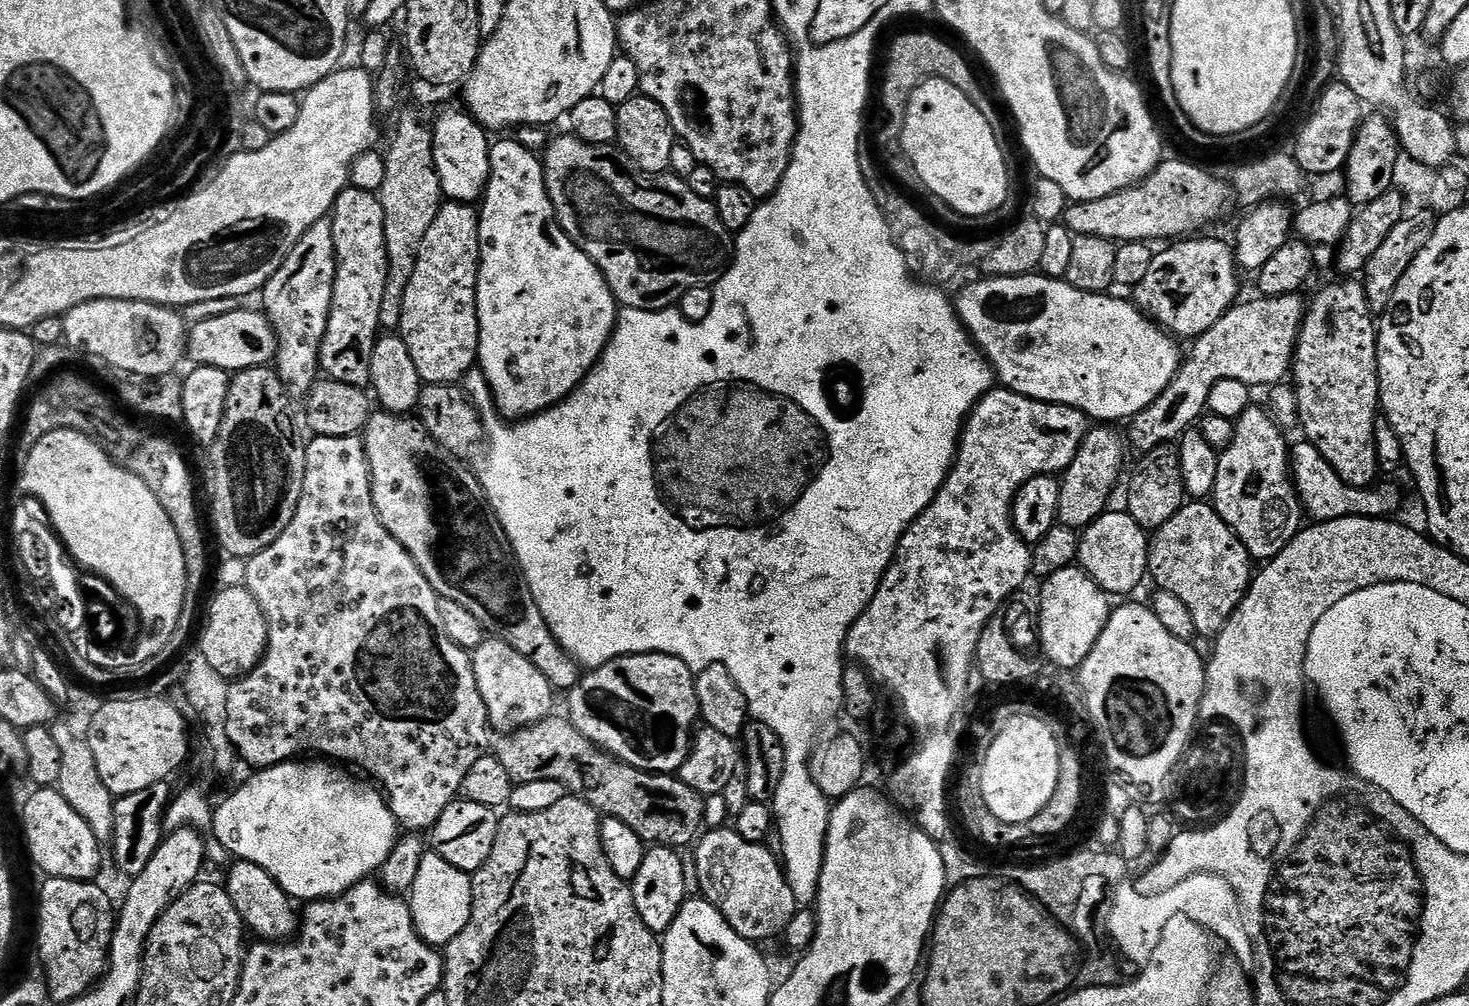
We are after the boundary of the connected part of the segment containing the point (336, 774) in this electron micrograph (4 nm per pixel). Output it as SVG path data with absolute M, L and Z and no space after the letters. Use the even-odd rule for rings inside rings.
M289 762L273 768L259 769L233 796L226 797L220 806L218 804L210 832L217 836L218 841L222 842L232 858L254 862L254 866L262 866L262 870L266 870L266 874L270 874L270 878L274 878L278 882L278 886L282 886L282 890L286 895L292 897L293 901L311 902L341 896L346 890L353 888L355 884L365 883L371 877L368 876L371 872L372 875L379 873L380 868L390 858L391 852L395 850L398 841L396 815L388 808L387 799L371 783L365 782L363 779L360 779L361 781L355 780L351 774L353 775L351 771L332 762Z

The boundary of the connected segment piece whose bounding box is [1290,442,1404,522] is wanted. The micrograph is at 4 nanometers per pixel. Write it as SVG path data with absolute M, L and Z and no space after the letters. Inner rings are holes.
M1307 442L1293 443L1290 448L1290 467L1296 485L1296 492L1305 513L1312 515L1313 521L1333 520L1334 518L1392 518L1397 515L1404 496L1396 484L1377 483L1370 488L1350 486L1338 476L1338 470L1322 458L1314 445Z

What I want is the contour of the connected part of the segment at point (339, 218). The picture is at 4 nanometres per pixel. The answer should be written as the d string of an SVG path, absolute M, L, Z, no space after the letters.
M349 186L343 188L338 194L336 205L333 206L330 213L330 219L334 234L334 250L336 251L336 281L326 324L326 334L320 347L320 371L329 380L337 380L348 383L350 386L364 388L372 383L370 366L374 358L374 346L382 332L380 327L382 294L386 294L386 278L388 277L386 218L377 193Z

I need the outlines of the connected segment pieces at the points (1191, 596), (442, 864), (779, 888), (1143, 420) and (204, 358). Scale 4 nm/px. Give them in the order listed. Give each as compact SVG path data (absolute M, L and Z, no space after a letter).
M1188 502L1170 518L1170 522L1166 522L1166 526L1155 529L1148 545L1147 575L1157 584L1157 589L1182 598L1194 617L1197 636L1215 638L1230 622L1234 610L1252 585L1254 561L1211 503Z
M428 850L419 867L418 878L410 891L410 907L416 933L421 940L433 946L447 946L470 922L472 913L472 877L469 873L456 869L439 856Z
M732 826L709 828L694 845L694 884L700 887L699 895L709 900L742 938L753 942L783 937L790 918L798 911L794 890L790 890L781 861L768 847L767 843L746 842Z
M1260 296L1256 300L1237 302L1227 314L1218 318L1206 334L1191 341L1192 353L1187 353L1180 370L1170 386L1146 410L1134 418L1133 426L1126 432L1126 440L1140 451L1140 454L1153 452L1163 444L1172 444L1205 415L1210 390L1220 380L1237 380L1260 388L1263 384L1276 386L1283 376L1287 377L1296 358L1296 343L1300 340L1300 330L1304 327L1306 315L1305 301L1295 296Z
M263 311L220 314L193 323L188 335L187 355L192 356L192 364L206 368L217 368L235 374L247 368L262 368L276 359L276 332Z

